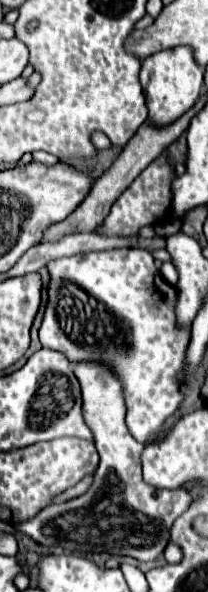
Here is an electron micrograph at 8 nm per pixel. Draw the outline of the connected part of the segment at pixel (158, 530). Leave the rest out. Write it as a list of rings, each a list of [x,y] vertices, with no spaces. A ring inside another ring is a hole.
[[[76,363],[74,373],[82,385],[82,413],[94,435],[94,443],[100,453],[100,465],[86,493],[46,507],[34,519],[18,525],[16,529],[48,547],[62,547],[66,551],[80,553],[106,551],[110,555],[128,555],[138,561],[154,561],[168,545],[168,529],[176,517],[188,509],[192,497],[184,489],[142,485],[144,479],[140,455],[144,445],[140,445],[130,435],[124,423],[124,393],[114,373],[100,363]]]

